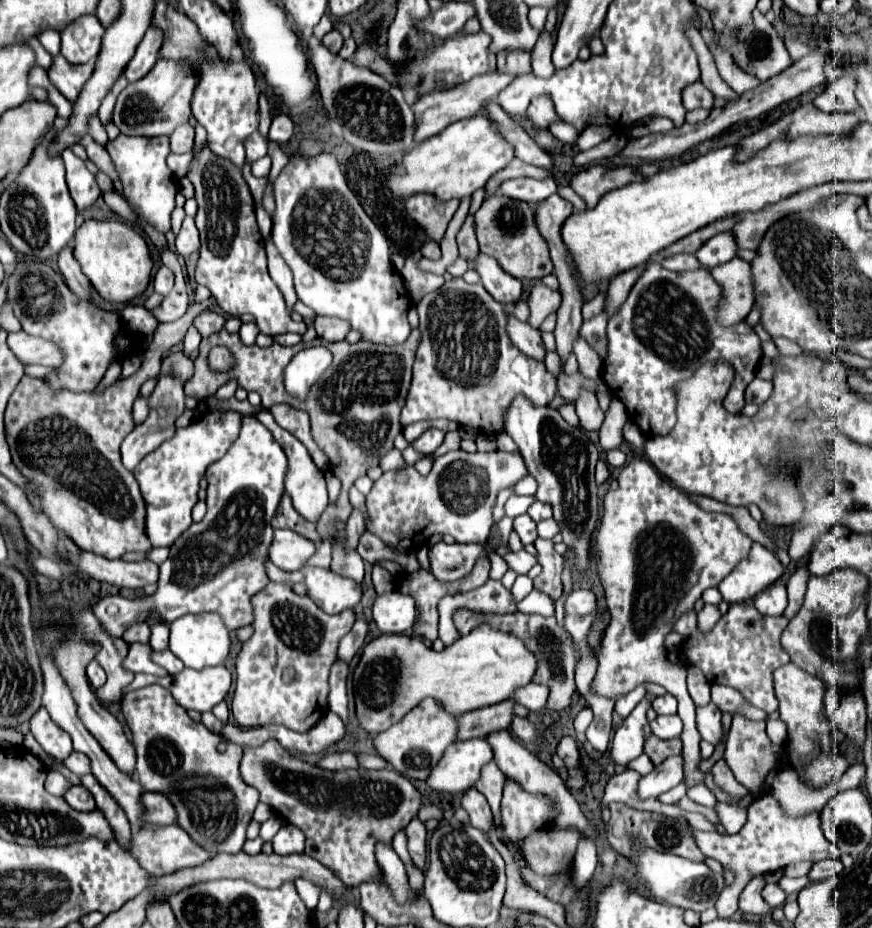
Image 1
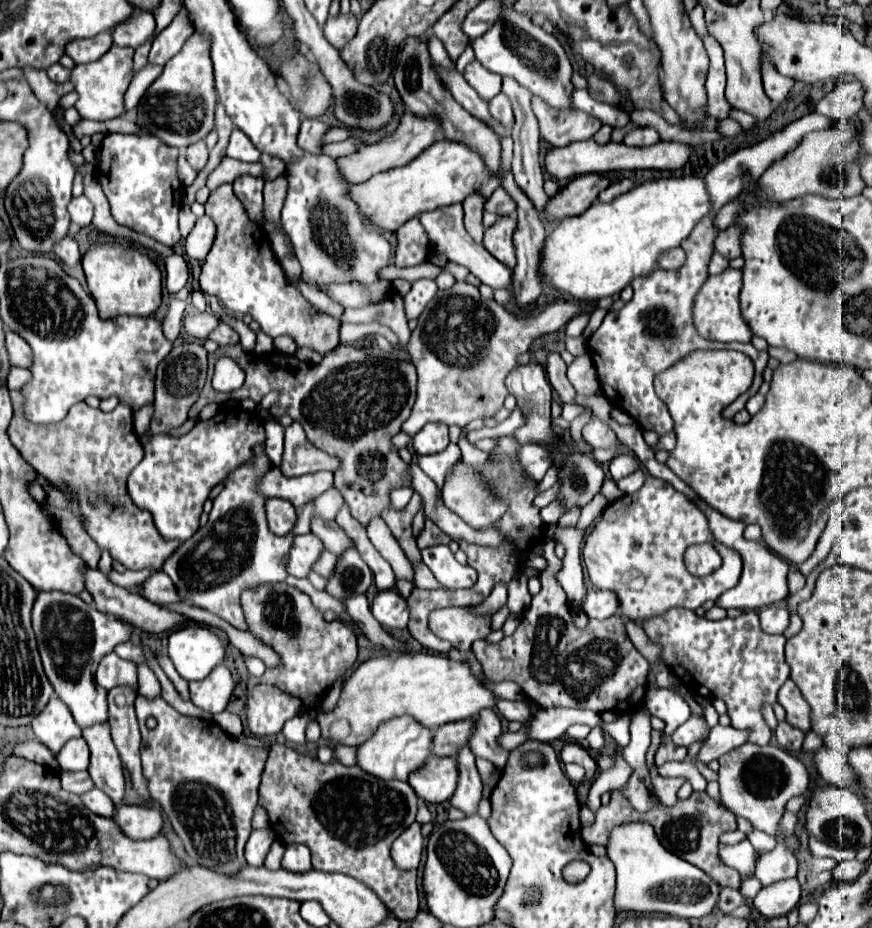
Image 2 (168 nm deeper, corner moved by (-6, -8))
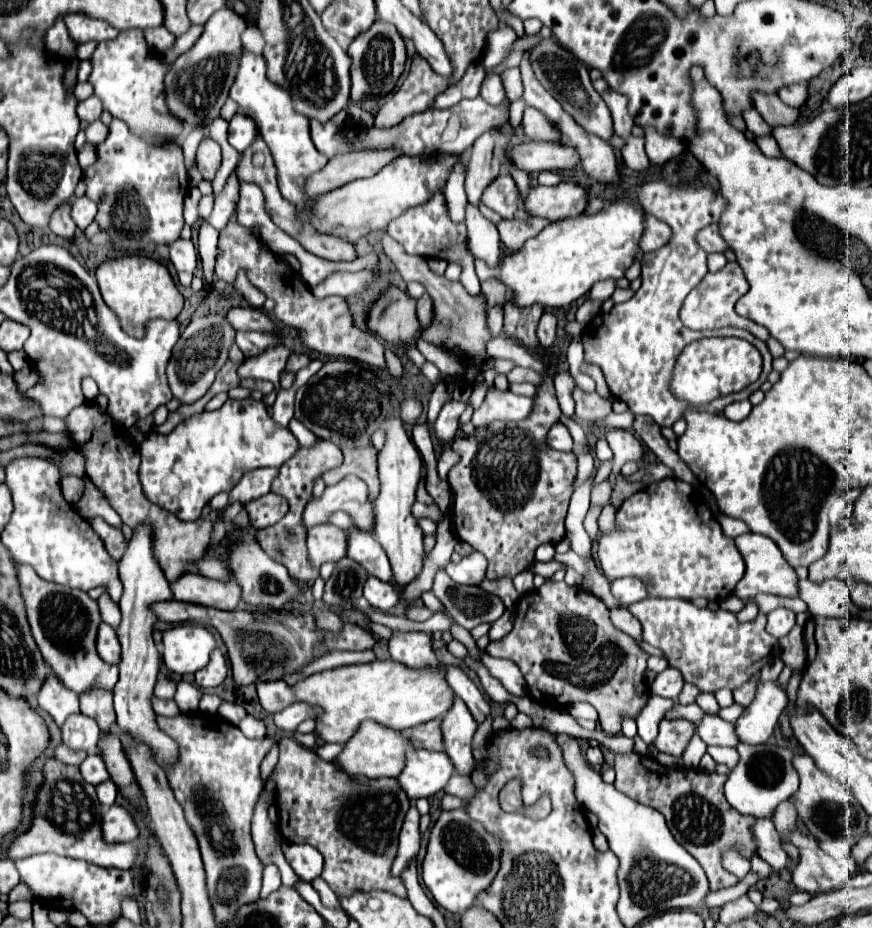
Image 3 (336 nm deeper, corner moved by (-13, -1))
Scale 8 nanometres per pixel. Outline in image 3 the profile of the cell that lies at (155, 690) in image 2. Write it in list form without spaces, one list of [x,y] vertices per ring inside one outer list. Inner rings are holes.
[[[158,679],[154,687],[154,695],[160,699],[172,699],[176,691],[176,683],[172,679]]]

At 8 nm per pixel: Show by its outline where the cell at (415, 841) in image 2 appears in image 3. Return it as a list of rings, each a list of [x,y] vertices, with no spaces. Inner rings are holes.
[[[410,805],[410,811],[404,819],[404,827],[400,833],[400,845],[398,845],[398,855],[392,865],[392,875],[402,875],[404,869],[418,857],[420,853],[420,813],[416,805]]]

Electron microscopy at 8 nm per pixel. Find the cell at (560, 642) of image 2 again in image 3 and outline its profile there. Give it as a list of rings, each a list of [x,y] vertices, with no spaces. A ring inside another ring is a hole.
[[[548,581],[540,589],[520,597],[514,613],[514,629],[504,639],[492,641],[486,647],[486,653],[514,661],[526,679],[528,697],[538,703],[558,703],[564,707],[578,701],[590,703],[600,715],[602,729],[610,735],[620,733],[622,713],[636,717],[648,701],[644,667],[650,655],[630,635],[614,627],[608,607],[598,597],[584,591],[582,587],[570,587],[564,581]]]

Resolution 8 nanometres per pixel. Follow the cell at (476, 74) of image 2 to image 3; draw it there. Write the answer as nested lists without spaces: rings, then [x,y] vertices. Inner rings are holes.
[[[486,73],[482,87],[480,87],[480,95],[492,103],[498,105],[504,99],[504,87],[502,87],[502,77],[498,73]]]

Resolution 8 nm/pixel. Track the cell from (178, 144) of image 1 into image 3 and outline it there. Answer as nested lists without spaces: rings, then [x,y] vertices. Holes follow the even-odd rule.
[[[206,135],[198,147],[198,153],[196,153],[196,165],[198,165],[198,171],[204,179],[214,179],[216,175],[216,169],[220,167],[220,145],[210,137]]]

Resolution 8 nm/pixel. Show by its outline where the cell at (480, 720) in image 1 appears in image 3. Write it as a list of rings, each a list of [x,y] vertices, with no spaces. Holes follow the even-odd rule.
[[[432,719],[424,725],[412,727],[404,731],[418,749],[430,749],[430,751],[444,751],[444,737],[440,735],[440,719]]]

